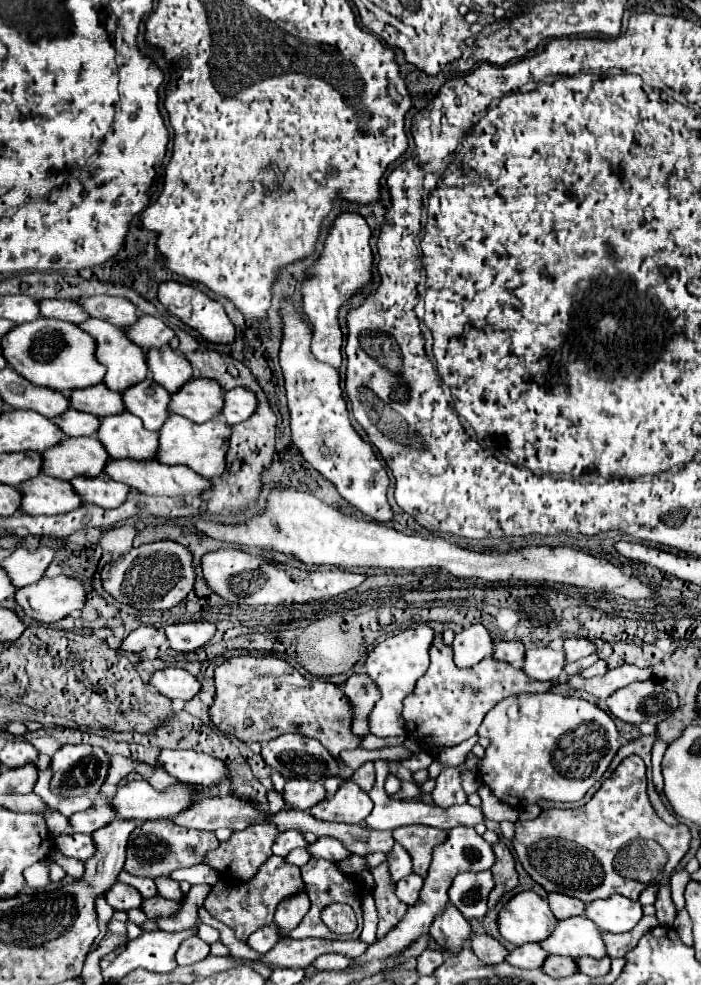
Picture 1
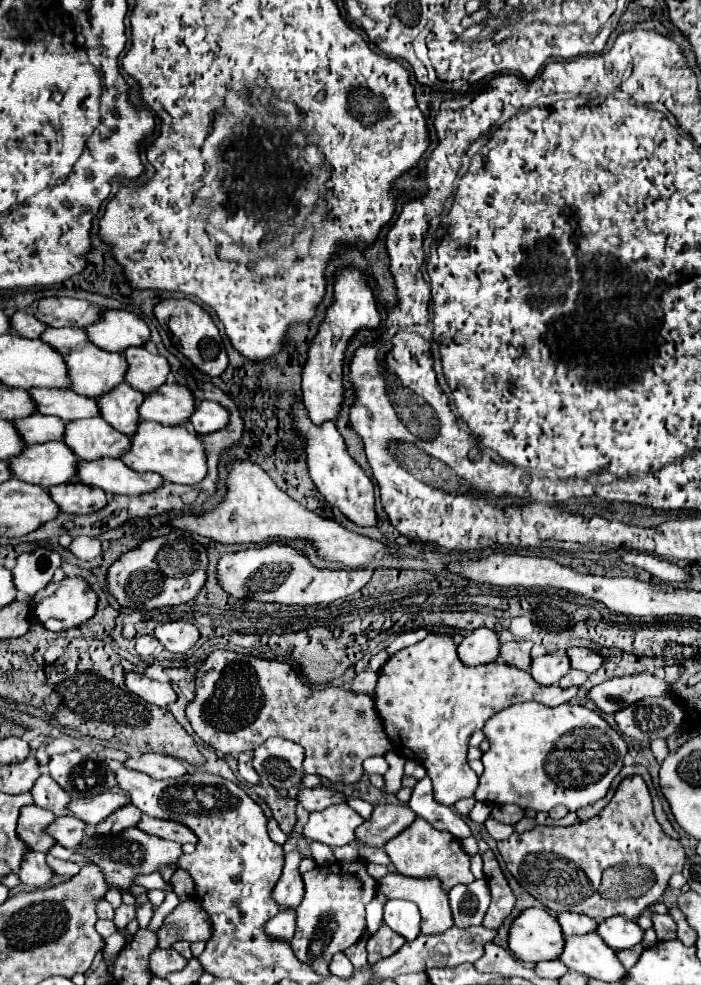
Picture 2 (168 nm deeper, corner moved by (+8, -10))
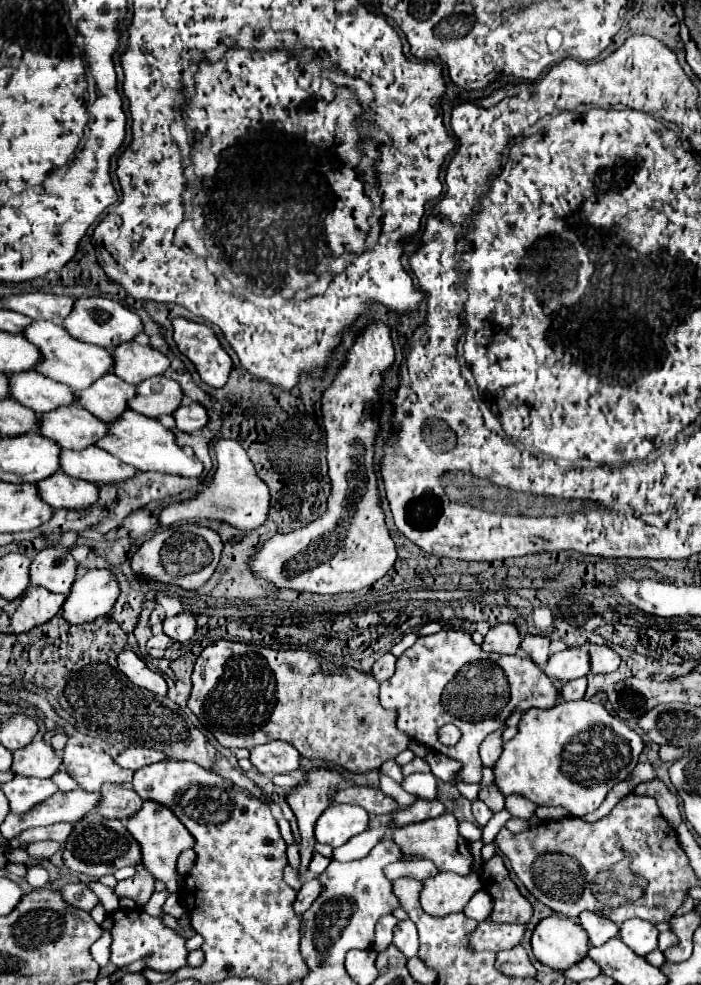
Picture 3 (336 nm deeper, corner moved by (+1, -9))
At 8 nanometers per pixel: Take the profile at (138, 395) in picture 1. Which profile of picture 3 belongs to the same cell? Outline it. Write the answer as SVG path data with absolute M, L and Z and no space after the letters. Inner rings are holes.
M106 373L90 385L90 389L82 389L78 393L78 405L90 411L104 423L114 423L124 409L128 409L128 399L134 397L134 385L128 385L114 373Z

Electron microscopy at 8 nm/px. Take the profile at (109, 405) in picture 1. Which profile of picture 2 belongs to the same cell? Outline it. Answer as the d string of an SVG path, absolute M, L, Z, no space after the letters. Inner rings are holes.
M35 388L35 390L29 390L29 394L37 402L37 410L41 410L41 414L57 416L63 422L99 416L97 400L81 396L81 394L75 394L73 390Z

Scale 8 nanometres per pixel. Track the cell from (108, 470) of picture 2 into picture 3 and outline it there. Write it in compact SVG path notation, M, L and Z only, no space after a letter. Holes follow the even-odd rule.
M90 445L90 449L80 451L62 451L60 471L70 477L86 479L90 483L114 483L128 479L136 473L134 467L118 461L114 455L94 445Z

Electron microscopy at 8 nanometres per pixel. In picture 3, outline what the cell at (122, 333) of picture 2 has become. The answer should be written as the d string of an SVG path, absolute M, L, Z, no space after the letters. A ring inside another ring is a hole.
M80 297L74 301L74 313L70 313L70 317L66 317L66 321L62 321L62 327L78 341L110 349L114 345L134 339L134 335L138 335L142 331L142 321L136 313L132 313L130 309L126 309L124 305L120 305L114 299Z

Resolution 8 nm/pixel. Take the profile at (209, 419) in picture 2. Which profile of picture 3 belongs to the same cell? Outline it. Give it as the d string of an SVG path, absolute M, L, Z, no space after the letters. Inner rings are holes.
M194 401L192 403L182 403L172 413L172 417L176 419L176 427L180 431L186 431L186 433L196 433L208 423L206 409L200 403L194 403Z

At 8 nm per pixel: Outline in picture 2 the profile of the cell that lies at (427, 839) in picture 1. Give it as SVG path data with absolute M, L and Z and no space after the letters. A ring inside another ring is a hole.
M417 818L407 830L389 840L385 844L385 852L399 874L409 878L439 878L445 892L449 892L455 884L469 884L475 880L469 870L469 856L463 852L459 840L449 832L435 830L423 818Z

